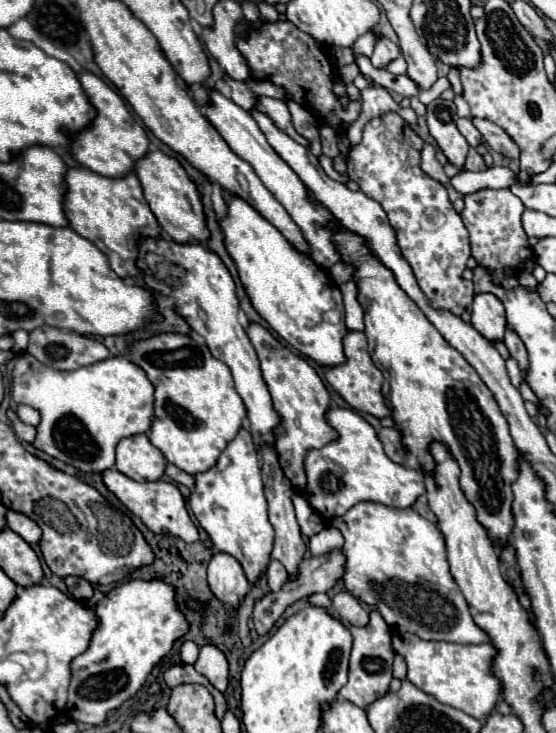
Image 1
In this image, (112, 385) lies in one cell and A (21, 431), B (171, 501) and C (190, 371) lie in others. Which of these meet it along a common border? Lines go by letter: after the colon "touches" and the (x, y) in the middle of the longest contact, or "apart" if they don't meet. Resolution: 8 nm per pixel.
A: touches (35, 432)
B: touches (106, 469)
C: touches (152, 389)

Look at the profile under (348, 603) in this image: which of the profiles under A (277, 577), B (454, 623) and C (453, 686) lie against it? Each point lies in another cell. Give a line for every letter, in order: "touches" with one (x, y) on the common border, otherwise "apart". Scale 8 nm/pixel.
A: apart
B: touches (358, 599)
C: apart

